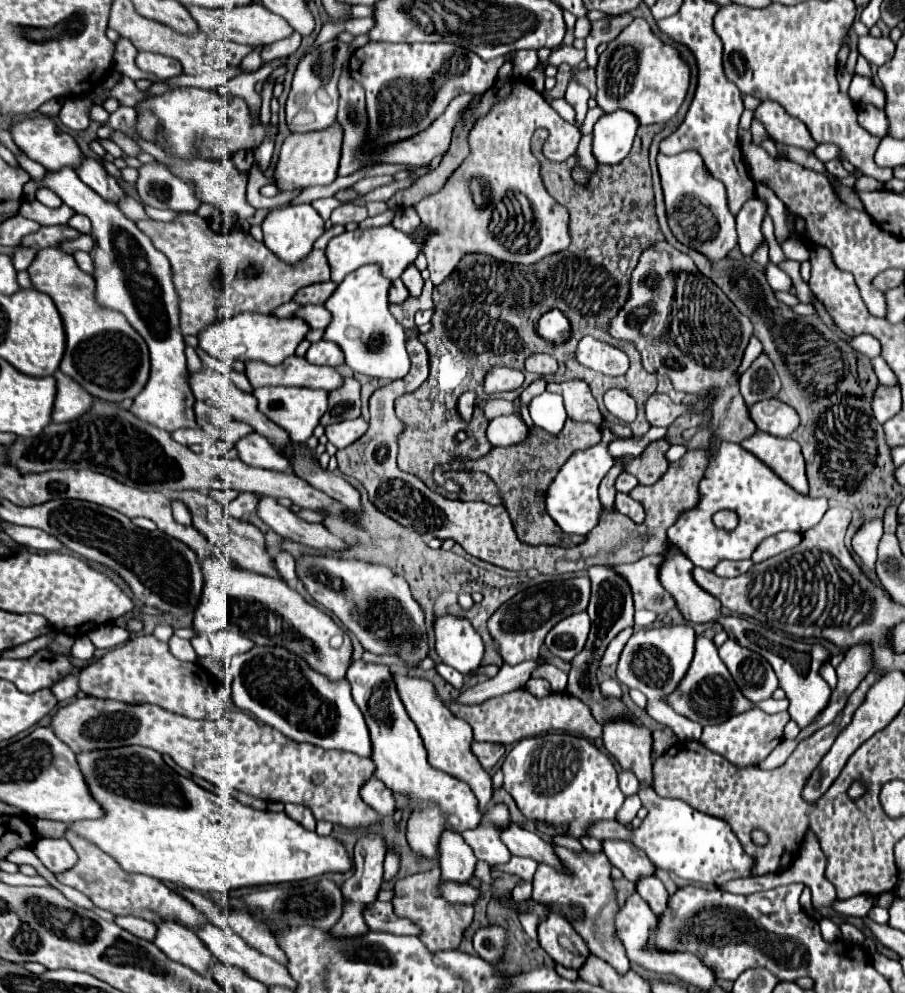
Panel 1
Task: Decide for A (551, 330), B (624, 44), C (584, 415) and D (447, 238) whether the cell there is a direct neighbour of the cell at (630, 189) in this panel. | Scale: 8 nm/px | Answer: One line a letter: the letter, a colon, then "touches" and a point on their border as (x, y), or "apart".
A: touches (566, 318)
B: touches (649, 124)
C: touches (589, 389)
D: touches (517, 262)

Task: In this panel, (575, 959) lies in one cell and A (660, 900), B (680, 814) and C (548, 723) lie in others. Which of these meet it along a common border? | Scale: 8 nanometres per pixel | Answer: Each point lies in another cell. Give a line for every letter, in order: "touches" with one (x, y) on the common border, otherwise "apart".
A: apart
B: apart
C: apart

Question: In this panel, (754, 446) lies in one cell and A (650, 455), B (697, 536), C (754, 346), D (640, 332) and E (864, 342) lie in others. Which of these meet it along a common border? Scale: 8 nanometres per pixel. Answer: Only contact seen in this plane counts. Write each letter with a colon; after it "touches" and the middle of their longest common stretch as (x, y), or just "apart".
A: apart
B: touches (772, 470)
C: apart
D: touches (748, 437)
E: apart

